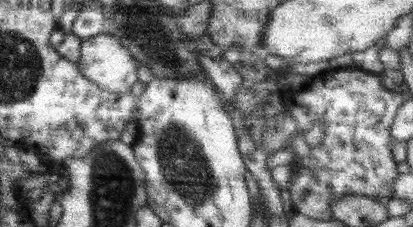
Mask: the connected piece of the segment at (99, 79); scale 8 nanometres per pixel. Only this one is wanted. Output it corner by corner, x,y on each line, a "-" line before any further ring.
106,32
83,40
77,64
95,85
112,93
128,93
137,81
137,61

